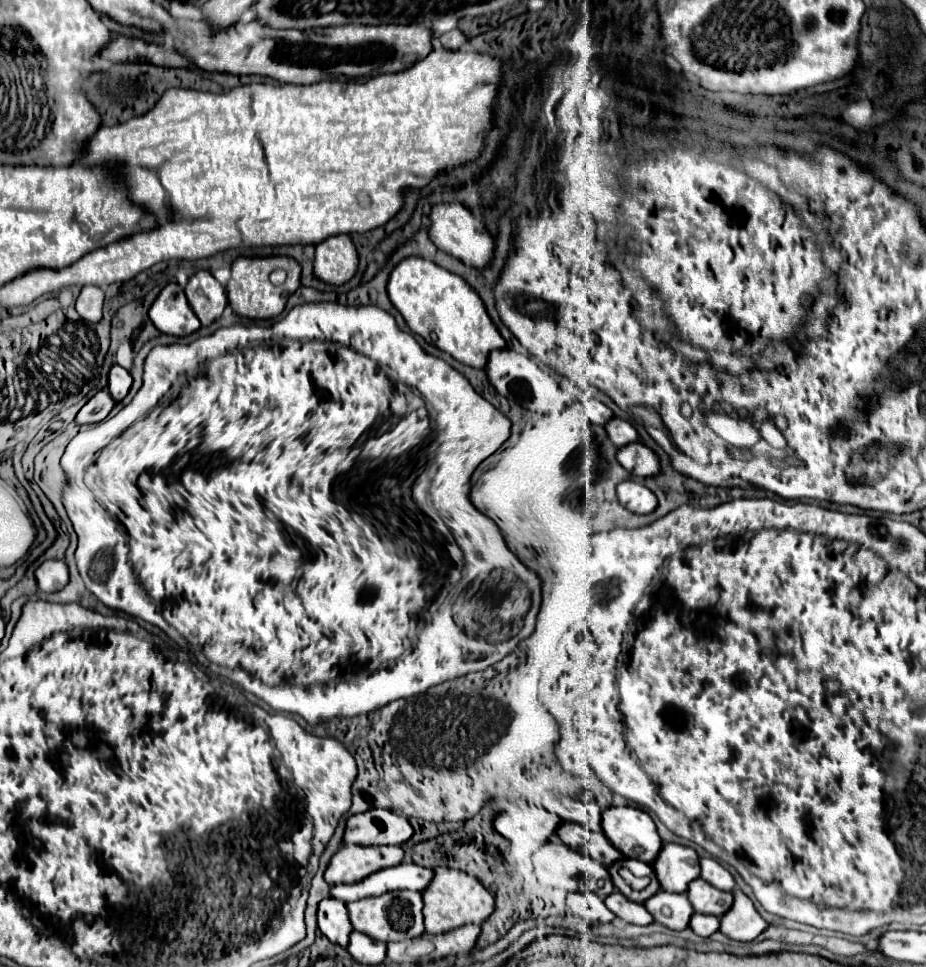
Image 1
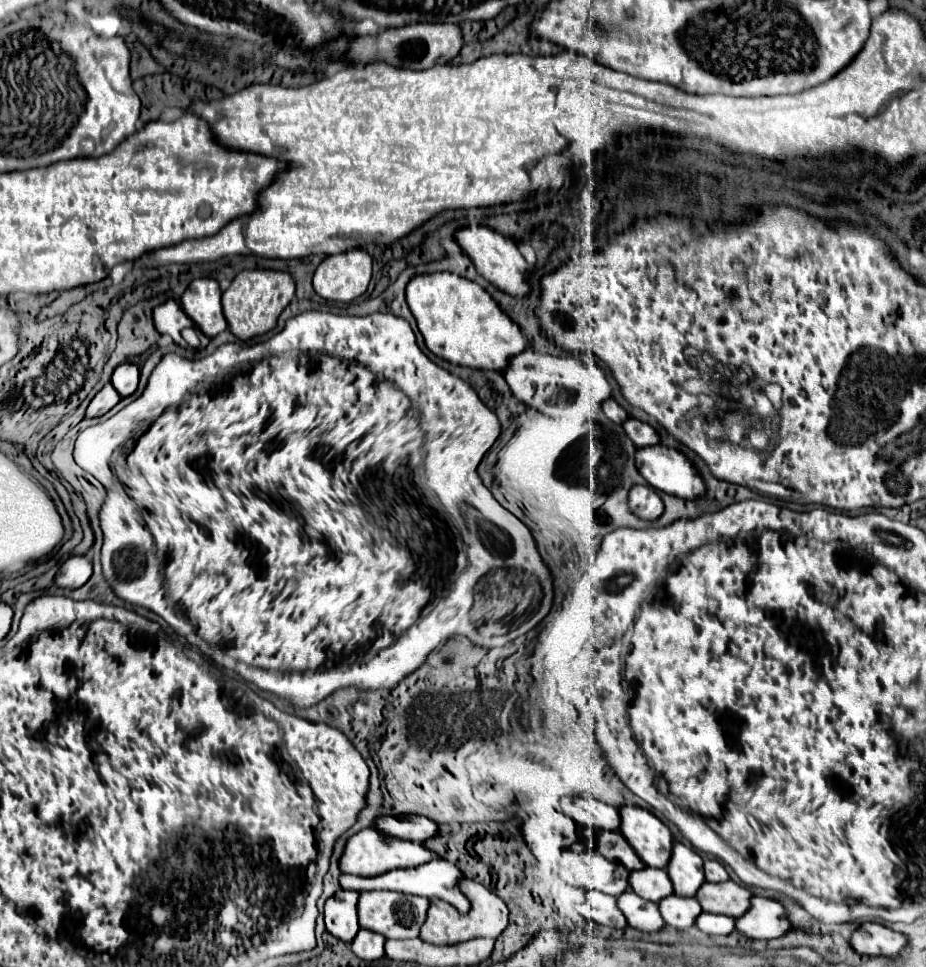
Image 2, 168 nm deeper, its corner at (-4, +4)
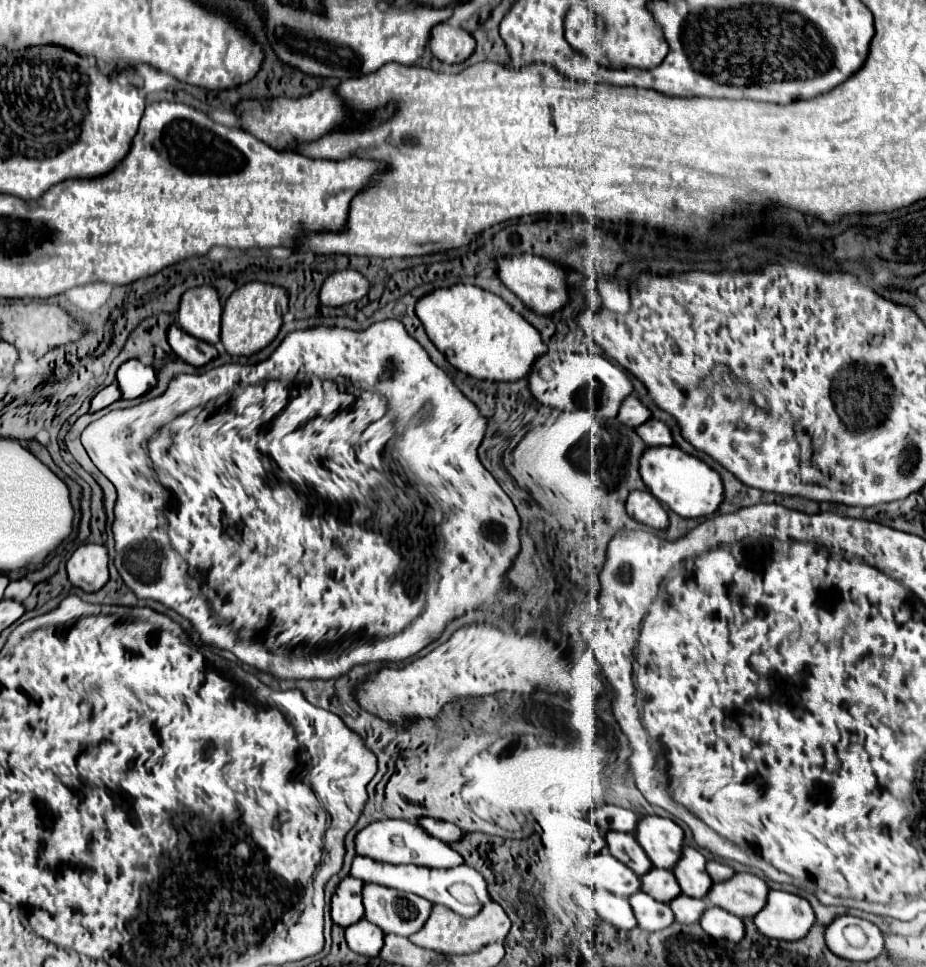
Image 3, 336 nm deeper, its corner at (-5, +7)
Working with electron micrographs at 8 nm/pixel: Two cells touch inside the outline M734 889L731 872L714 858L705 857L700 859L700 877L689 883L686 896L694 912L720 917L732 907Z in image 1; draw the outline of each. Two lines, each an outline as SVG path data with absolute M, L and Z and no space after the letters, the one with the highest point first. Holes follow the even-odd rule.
M711 857L700 859L700 878L723 892L732 892L736 889L735 878L731 872Z
M700 877L689 883L686 896L694 912L718 917L729 911L734 899L732 892L723 892Z

